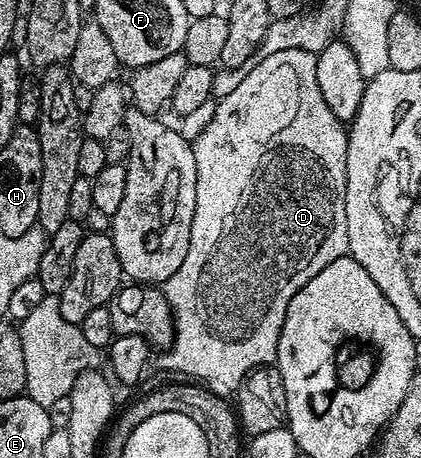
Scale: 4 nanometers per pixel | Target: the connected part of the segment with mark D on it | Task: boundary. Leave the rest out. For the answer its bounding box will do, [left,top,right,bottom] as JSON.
[159,49,349,397]

